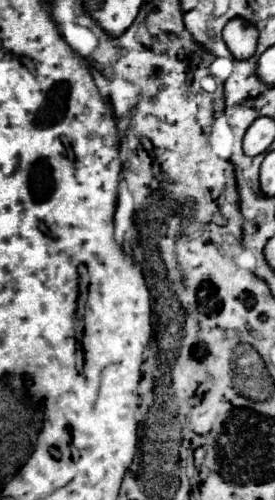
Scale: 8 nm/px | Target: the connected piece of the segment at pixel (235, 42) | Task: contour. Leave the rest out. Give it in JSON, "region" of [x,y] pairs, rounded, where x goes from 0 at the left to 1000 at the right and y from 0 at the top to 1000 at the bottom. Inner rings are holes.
{"region":[[[836,38],[815,54],[815,82],[858,118],[902,118],[938,90],[938,58],[895,38]]]}

